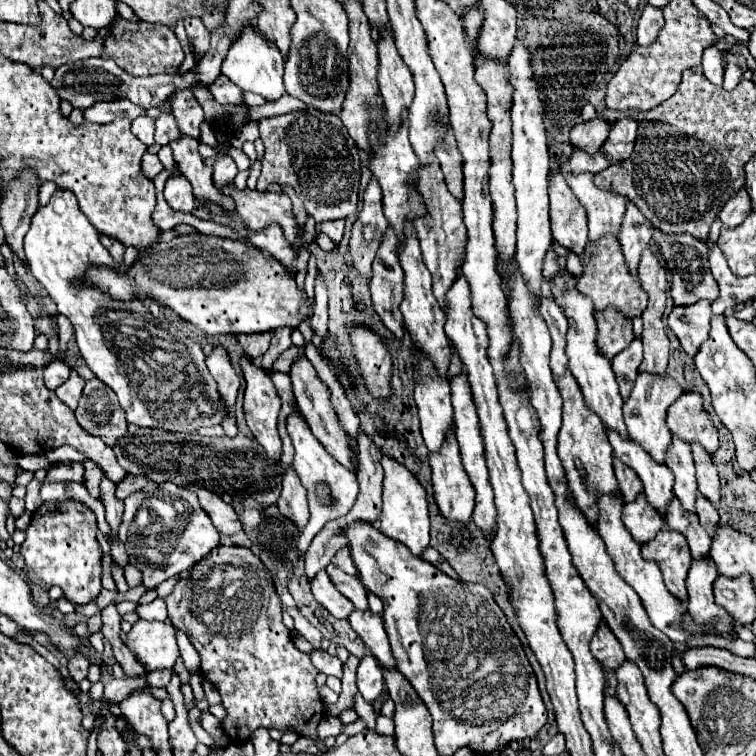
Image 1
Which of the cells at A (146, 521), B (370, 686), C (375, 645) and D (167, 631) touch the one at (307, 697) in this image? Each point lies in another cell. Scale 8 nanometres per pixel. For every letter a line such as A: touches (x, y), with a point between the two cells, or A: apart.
A: touches (205, 555)
B: apart
C: apart
D: touches (171, 624)

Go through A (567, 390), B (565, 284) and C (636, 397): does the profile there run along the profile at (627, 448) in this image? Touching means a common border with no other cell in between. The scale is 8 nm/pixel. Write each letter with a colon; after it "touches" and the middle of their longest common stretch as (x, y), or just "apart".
A: touches (609, 442)
B: touches (617, 432)
C: touches (646, 450)

